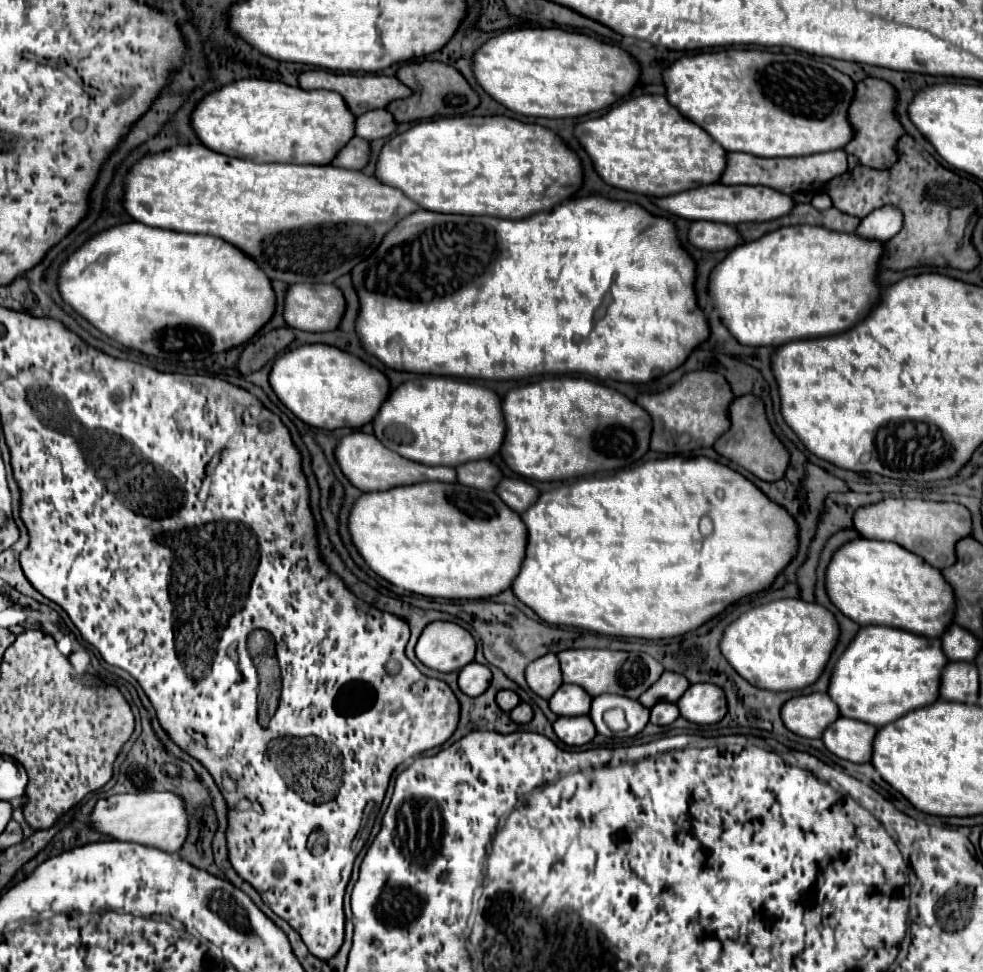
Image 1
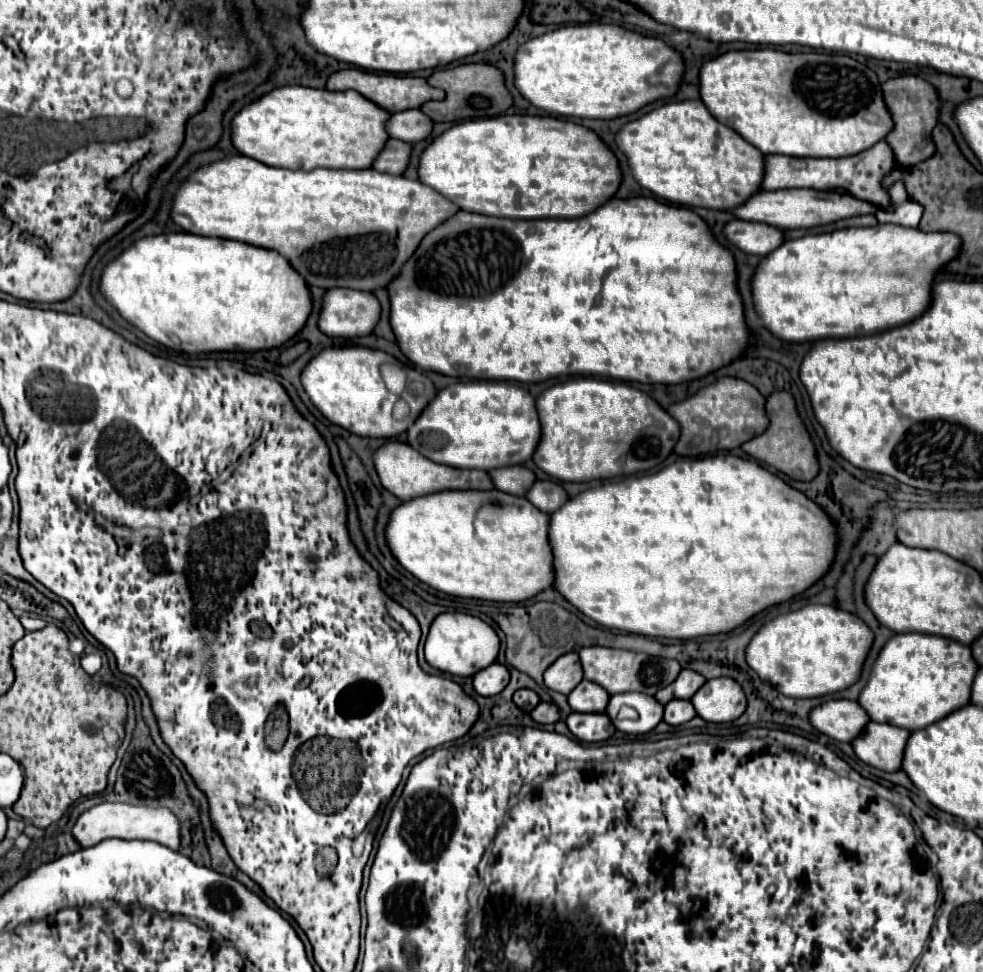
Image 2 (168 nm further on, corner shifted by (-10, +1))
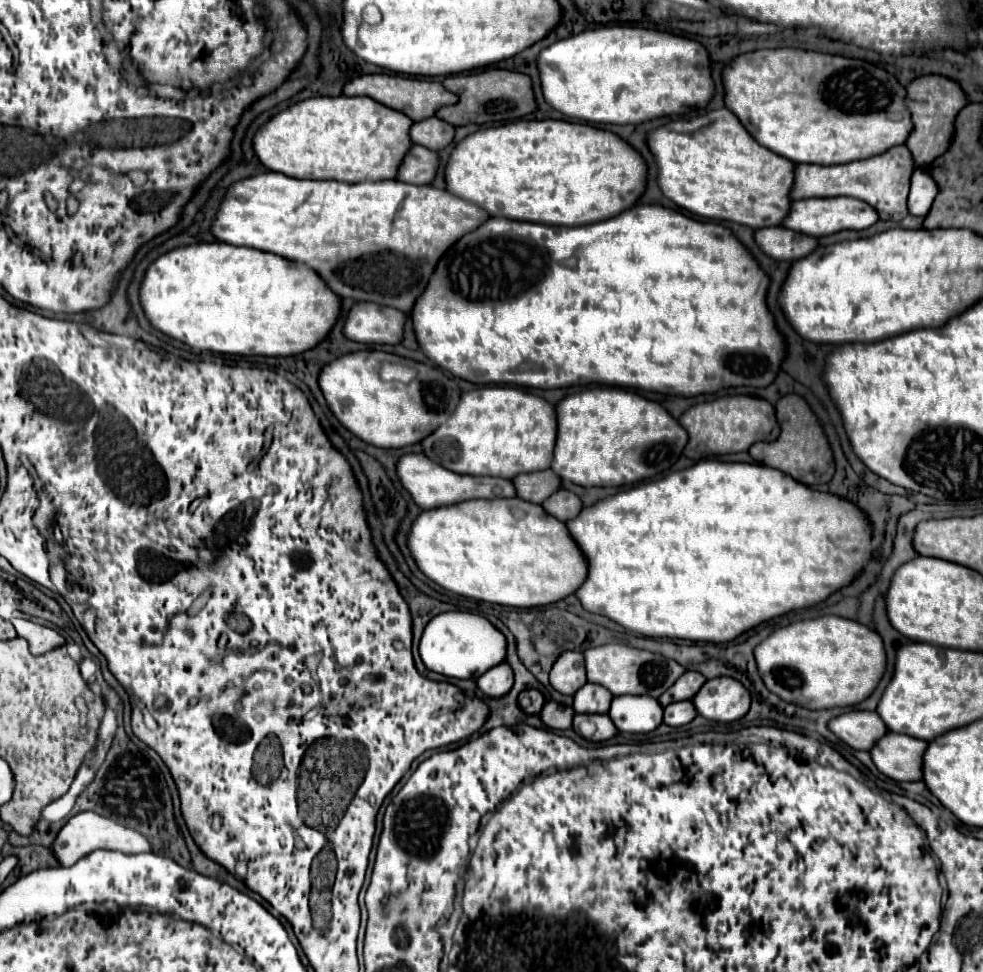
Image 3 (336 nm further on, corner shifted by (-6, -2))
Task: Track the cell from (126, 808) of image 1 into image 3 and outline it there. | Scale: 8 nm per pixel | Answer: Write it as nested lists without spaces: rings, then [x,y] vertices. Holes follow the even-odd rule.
[[[81,812],[81,814],[71,816],[69,822],[59,830],[51,850],[61,866],[71,866],[79,858],[83,858],[95,850],[119,850],[125,854],[139,854],[139,852],[151,852],[151,846],[149,846],[145,836],[141,836],[139,832],[135,832],[131,828],[117,824],[111,818],[97,816],[95,812]]]

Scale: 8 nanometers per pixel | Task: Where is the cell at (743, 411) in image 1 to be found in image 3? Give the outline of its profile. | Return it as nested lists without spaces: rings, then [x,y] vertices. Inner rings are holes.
[[[787,394],[777,402],[775,408],[777,408],[777,420],[781,424],[781,436],[779,436],[779,440],[769,442],[769,444],[765,444],[765,442],[753,444],[749,448],[751,458],[763,466],[777,468],[807,486],[817,486],[817,484],[829,482],[835,474],[833,452],[831,452],[829,440],[817,420],[817,416],[809,408],[809,404],[797,394]],[[789,418],[791,418],[791,436],[789,436]]]

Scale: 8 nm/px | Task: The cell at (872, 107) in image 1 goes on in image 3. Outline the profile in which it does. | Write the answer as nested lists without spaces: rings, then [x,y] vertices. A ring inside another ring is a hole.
[[[931,74],[931,76],[921,76],[907,86],[907,106],[913,114],[913,124],[915,124],[907,140],[907,146],[915,158],[915,164],[927,166],[937,156],[947,152],[947,148],[951,146],[951,140],[955,136],[955,118],[959,110],[967,106],[967,96],[955,80]]]

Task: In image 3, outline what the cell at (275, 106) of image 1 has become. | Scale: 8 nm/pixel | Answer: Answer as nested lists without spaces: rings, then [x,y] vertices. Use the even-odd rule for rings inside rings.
[[[317,96],[293,104],[283,110],[275,118],[271,118],[255,136],[253,148],[259,160],[273,172],[281,172],[291,178],[317,178],[317,180],[343,180],[347,184],[355,184],[359,180],[393,180],[395,168],[399,168],[399,160],[407,156],[407,148],[411,148],[409,126],[413,120],[387,108],[371,98],[351,98],[351,96]]]

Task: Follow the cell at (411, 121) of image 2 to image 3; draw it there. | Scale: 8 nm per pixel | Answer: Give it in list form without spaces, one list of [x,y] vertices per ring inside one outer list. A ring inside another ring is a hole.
[[[435,116],[423,122],[415,122],[411,126],[411,140],[415,144],[427,146],[429,150],[443,150],[453,142],[453,138],[455,138],[455,126]]]

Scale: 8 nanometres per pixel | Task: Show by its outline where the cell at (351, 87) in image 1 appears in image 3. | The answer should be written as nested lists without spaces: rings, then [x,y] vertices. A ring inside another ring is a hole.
[[[367,74],[351,80],[343,88],[345,96],[369,96],[389,108],[395,108],[403,114],[407,114],[413,122],[421,122],[425,118],[435,116],[435,112],[441,106],[449,106],[459,102],[459,96],[453,92],[445,90],[441,82],[431,82],[431,80],[417,80],[417,78],[407,78],[407,76],[395,76],[395,74]]]

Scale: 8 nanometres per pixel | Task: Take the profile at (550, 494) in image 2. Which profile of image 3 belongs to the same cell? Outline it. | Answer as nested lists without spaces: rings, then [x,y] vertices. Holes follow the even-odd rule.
[[[559,490],[555,492],[549,500],[543,502],[543,508],[555,516],[557,520],[561,522],[567,522],[567,520],[573,520],[581,510],[583,510],[583,502],[579,500],[579,496],[575,496],[573,492],[569,490]]]

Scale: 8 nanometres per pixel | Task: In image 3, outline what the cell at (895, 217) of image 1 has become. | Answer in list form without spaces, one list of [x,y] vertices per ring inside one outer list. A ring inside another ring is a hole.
[[[917,168],[911,178],[911,192],[909,192],[909,212],[915,216],[925,216],[937,196],[939,188],[927,168]]]

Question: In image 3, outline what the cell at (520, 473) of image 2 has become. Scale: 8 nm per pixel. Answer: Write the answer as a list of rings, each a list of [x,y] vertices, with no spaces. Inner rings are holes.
[[[551,470],[519,474],[517,478],[513,478],[513,484],[517,488],[517,496],[533,504],[543,504],[551,494],[561,490],[561,478]]]

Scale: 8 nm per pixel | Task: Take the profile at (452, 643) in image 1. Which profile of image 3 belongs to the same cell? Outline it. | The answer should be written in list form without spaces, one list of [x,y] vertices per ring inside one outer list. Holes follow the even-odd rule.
[[[443,612],[425,626],[419,654],[425,666],[437,674],[477,680],[483,672],[505,660],[507,638],[483,616],[471,612]]]

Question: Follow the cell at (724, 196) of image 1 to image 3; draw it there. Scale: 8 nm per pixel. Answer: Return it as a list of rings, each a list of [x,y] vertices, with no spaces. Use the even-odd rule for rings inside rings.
[[[807,198],[791,204],[791,214],[785,218],[783,226],[809,236],[829,236],[841,230],[865,230],[879,220],[879,214],[857,198]]]

